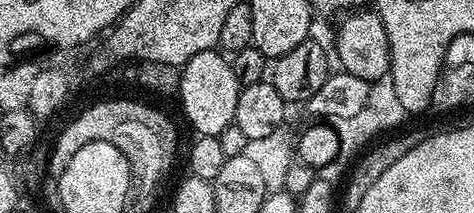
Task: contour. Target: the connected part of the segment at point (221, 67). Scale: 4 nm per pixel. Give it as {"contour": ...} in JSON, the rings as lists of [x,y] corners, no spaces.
{"contour":[[[222,51],[202,52],[193,54],[193,58],[182,65],[177,100],[183,103],[183,112],[198,135],[219,136],[225,126],[235,122],[240,87],[237,74],[233,74],[231,69],[230,59]]]}

